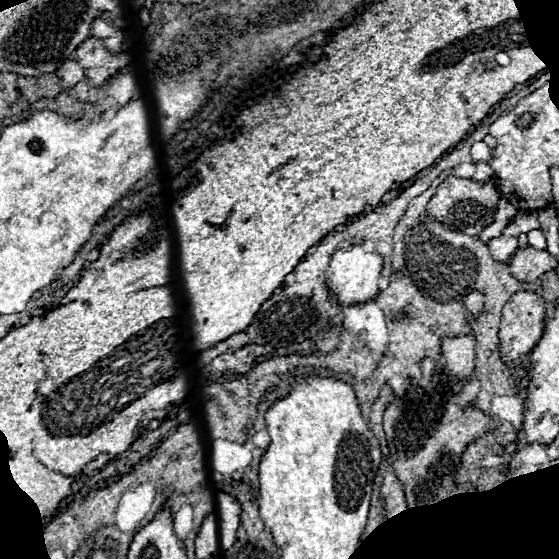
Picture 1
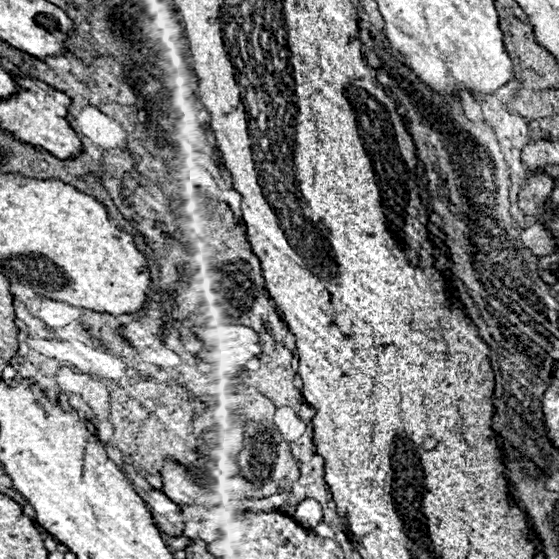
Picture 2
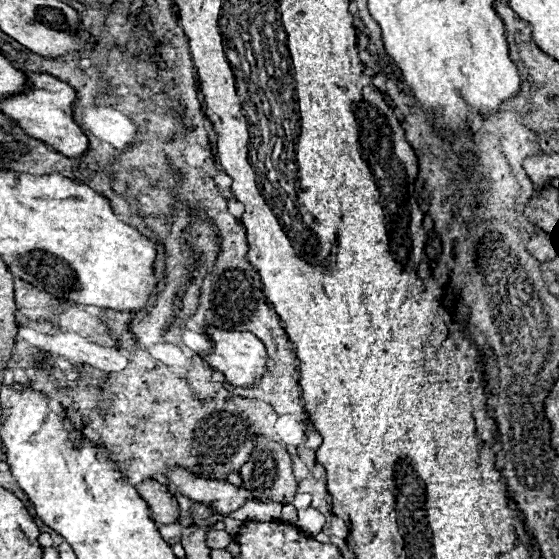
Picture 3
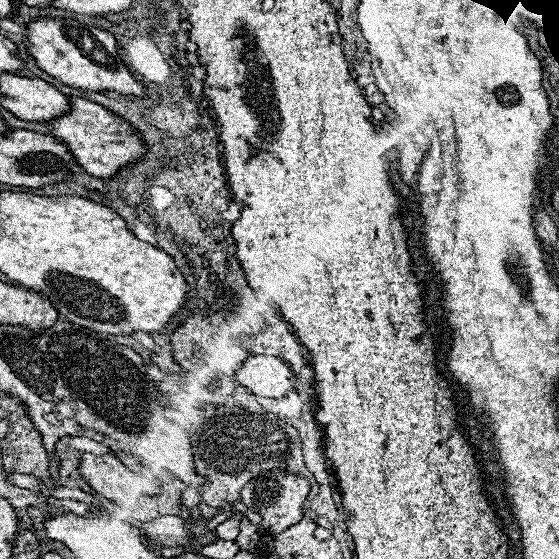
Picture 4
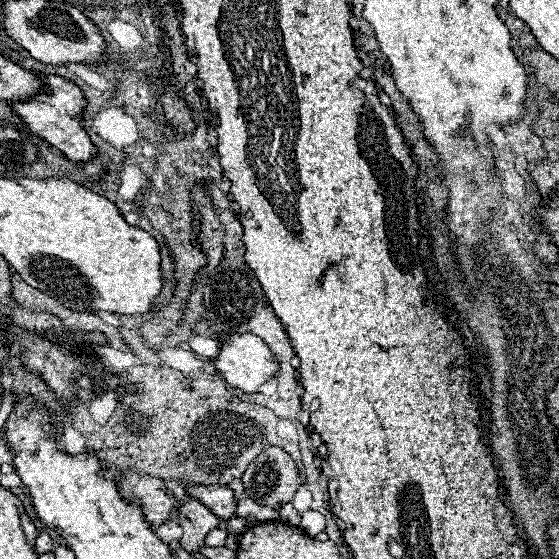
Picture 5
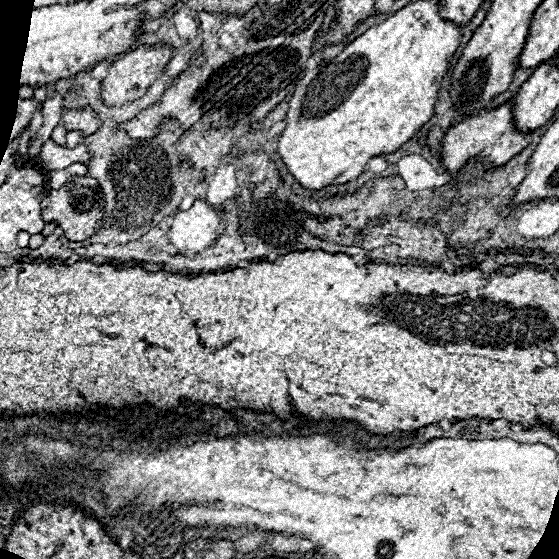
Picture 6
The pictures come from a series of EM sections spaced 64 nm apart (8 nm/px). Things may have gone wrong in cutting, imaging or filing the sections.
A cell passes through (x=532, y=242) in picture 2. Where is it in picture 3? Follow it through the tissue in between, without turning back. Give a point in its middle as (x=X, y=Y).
(x=543, y=246)

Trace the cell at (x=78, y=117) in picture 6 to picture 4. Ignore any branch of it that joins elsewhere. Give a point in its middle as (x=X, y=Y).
(x=74, y=382)

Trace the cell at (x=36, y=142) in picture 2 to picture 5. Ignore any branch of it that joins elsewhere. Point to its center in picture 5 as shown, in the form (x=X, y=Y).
(x=55, y=115)

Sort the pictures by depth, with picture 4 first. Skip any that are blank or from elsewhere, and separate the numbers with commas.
4, 6, 1, 5, 3, 2

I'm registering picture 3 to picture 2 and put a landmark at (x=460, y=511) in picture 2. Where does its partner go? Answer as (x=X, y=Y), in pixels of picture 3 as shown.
(x=461, y=519)

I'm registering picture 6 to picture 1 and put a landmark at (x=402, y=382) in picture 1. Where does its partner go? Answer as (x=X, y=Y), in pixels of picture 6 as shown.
(x=244, y=114)

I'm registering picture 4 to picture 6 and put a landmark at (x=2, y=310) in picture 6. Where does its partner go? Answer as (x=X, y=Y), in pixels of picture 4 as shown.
(x=397, y=529)

